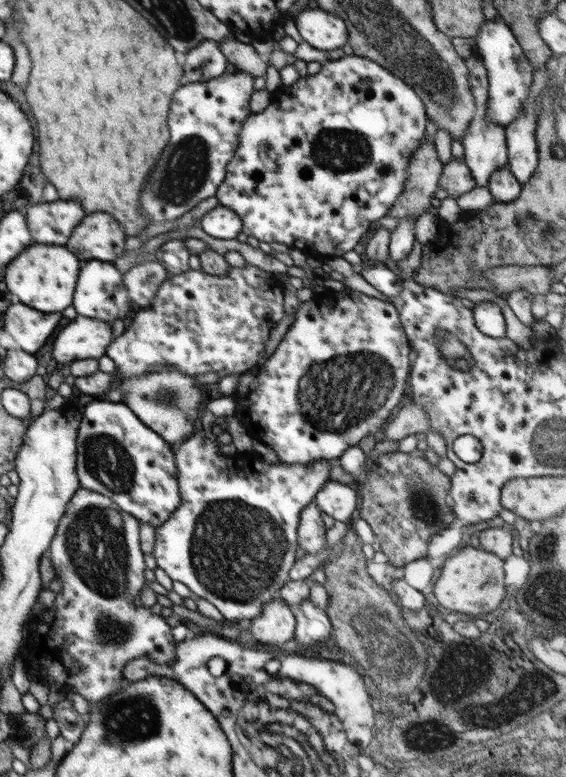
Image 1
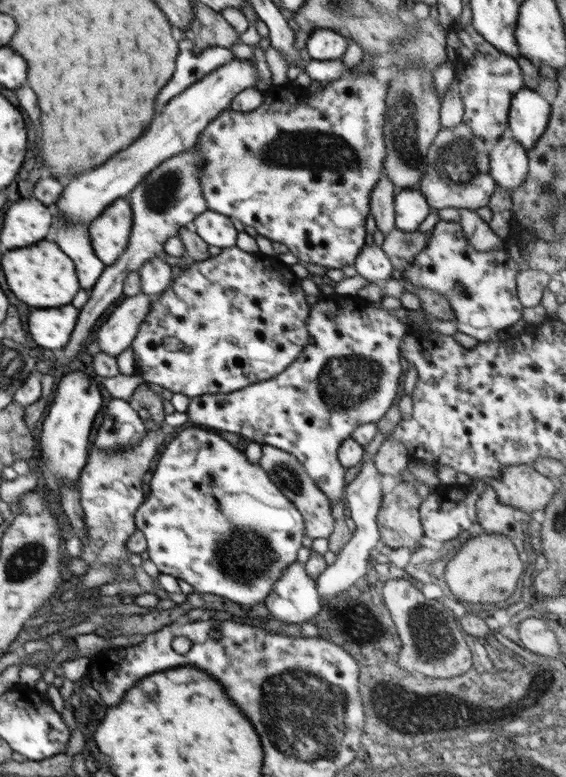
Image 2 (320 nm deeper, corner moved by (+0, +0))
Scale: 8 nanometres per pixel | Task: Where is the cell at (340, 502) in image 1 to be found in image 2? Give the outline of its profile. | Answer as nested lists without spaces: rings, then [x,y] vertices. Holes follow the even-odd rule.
[[[337,294],[326,296],[308,312],[308,343],[284,372],[228,394],[195,396],[190,399],[186,411],[187,418],[200,428],[242,434],[252,443],[270,445],[293,454],[304,465],[306,474],[312,478],[312,482],[320,491],[324,492],[328,500],[343,502],[346,505],[347,486],[344,478],[347,470],[340,464],[337,450],[343,440],[352,436],[357,426],[378,422],[393,405],[402,374],[401,344],[407,327],[384,307],[376,308],[372,305],[370,310],[370,303],[358,295],[350,298]]]

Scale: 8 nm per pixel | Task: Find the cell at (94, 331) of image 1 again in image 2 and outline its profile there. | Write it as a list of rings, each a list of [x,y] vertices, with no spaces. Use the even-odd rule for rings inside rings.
[[[140,293],[126,297],[96,331],[96,342],[106,355],[117,357],[131,346],[140,325],[151,309],[151,296]]]

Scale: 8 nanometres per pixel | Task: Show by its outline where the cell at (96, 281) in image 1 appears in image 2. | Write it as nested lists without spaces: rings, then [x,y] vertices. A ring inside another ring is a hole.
[[[54,213],[52,224],[56,228],[54,242],[60,250],[70,256],[76,264],[76,274],[80,278],[80,286],[84,290],[92,290],[96,280],[102,275],[106,265],[96,256],[90,240],[89,225],[84,223],[72,224],[70,220],[58,218]]]

